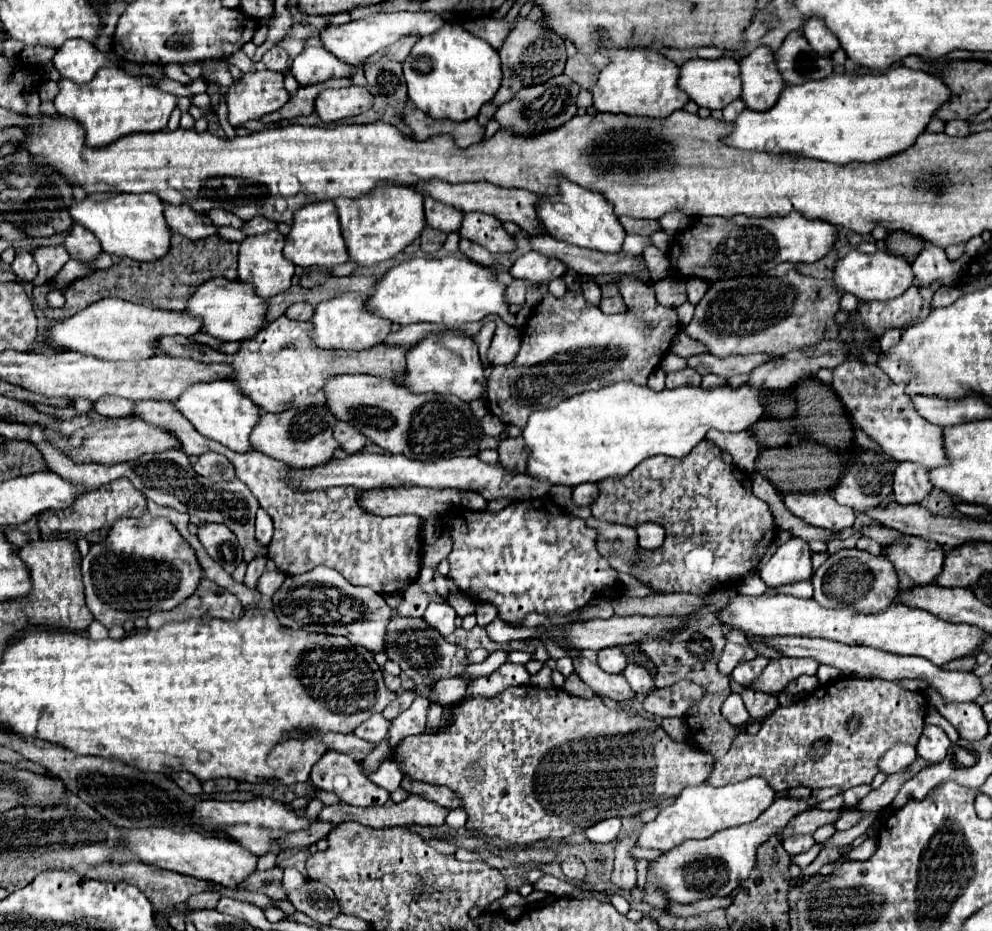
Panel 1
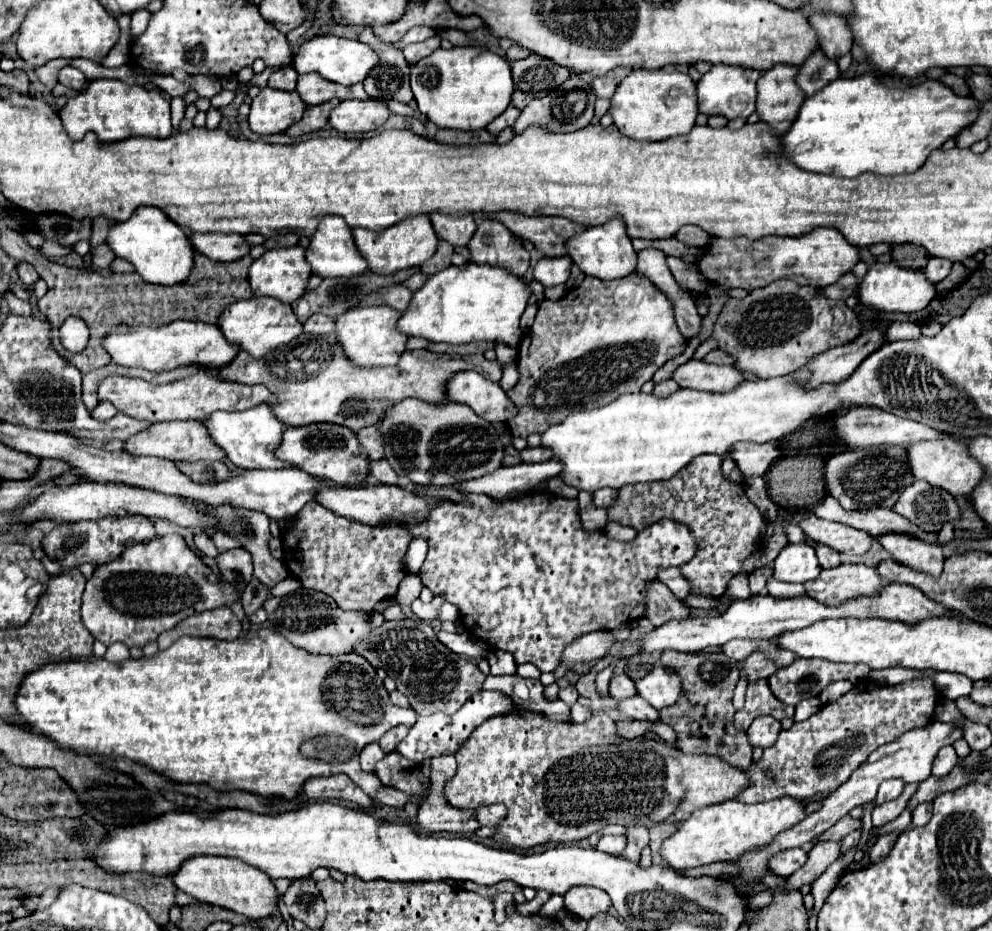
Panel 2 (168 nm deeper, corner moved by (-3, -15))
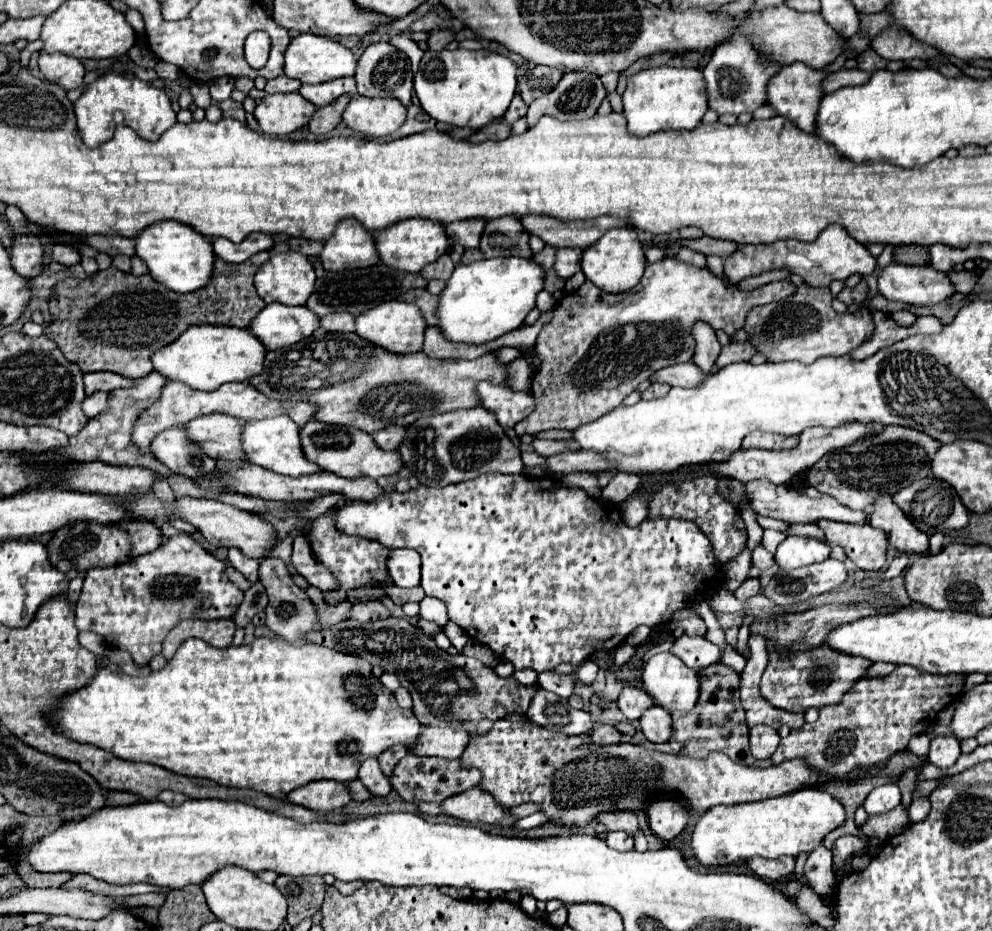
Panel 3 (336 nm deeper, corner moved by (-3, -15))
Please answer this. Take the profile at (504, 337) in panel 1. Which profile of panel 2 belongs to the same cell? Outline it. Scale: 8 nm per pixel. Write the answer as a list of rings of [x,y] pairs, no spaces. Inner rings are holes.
[[[413,350],[405,352],[397,366],[375,366],[375,368],[359,368],[353,362],[345,358],[345,354],[335,354],[327,366],[315,376],[301,384],[297,382],[285,382],[285,392],[277,396],[279,404],[273,406],[275,416],[287,424],[287,426],[307,426],[315,422],[331,422],[339,426],[347,426],[353,432],[359,432],[361,428],[375,426],[389,408],[393,408],[399,400],[405,398],[419,398],[429,404],[443,404],[445,400],[445,384],[447,378],[451,378],[457,372],[463,370],[477,370],[479,374],[487,376],[493,382],[501,380],[501,364],[495,360],[485,360],[483,354],[473,356],[439,356],[429,350]],[[301,388],[303,388],[303,402],[301,400]],[[297,398],[297,404],[293,404]]]

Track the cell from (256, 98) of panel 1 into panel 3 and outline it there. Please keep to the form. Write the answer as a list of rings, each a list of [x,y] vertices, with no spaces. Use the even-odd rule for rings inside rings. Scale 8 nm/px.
[[[267,94],[255,108],[261,130],[269,136],[285,136],[305,128],[315,114],[315,106],[297,94]]]

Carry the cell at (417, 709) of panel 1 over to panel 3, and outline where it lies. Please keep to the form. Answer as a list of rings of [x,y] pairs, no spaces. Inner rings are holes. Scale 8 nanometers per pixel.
[[[463,722],[455,726],[423,726],[419,740],[409,746],[409,752],[419,756],[437,756],[457,760],[469,742],[469,732]]]

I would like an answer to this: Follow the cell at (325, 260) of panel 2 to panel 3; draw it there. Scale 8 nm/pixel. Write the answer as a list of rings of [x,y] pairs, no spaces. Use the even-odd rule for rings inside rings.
[[[343,218],[319,254],[327,272],[343,272],[379,262],[373,236],[353,218]]]

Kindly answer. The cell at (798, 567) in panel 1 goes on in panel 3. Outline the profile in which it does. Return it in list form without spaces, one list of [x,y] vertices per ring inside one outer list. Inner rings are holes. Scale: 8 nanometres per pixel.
[[[787,536],[775,552],[775,562],[781,570],[803,568],[815,562],[823,562],[827,558],[829,558],[829,546],[821,540],[805,536]]]

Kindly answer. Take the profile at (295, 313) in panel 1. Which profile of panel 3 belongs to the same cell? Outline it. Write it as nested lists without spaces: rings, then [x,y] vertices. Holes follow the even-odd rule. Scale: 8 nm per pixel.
[[[343,312],[343,314],[327,314],[321,318],[321,328],[329,332],[353,332],[353,316]]]

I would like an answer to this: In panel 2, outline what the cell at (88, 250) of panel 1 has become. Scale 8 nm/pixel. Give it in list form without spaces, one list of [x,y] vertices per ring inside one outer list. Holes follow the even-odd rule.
[[[107,244],[99,246],[99,248],[91,254],[91,262],[93,262],[93,266],[99,268],[99,270],[109,268],[109,264],[111,264],[113,260],[115,260],[115,254],[113,254],[113,250],[111,250]]]

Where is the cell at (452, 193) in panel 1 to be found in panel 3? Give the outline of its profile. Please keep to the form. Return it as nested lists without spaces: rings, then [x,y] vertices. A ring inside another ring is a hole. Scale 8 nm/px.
[[[523,216],[521,224],[531,236],[539,236],[545,244],[553,248],[581,248],[581,250],[599,240],[599,236],[603,236],[609,228],[629,226],[627,220],[617,220],[613,216],[575,222],[561,222],[551,216]]]

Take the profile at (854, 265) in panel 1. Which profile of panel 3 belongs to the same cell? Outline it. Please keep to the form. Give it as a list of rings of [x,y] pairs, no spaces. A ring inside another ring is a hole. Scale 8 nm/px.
[[[897,262],[881,270],[877,288],[887,300],[911,306],[939,304],[955,292],[947,274],[935,272],[931,266],[905,266]]]

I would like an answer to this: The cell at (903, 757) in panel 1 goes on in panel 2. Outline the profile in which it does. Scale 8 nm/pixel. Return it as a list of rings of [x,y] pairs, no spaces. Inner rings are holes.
[[[885,780],[885,782],[879,786],[879,792],[877,792],[875,800],[873,800],[875,806],[881,806],[881,804],[885,804],[885,802],[891,802],[891,800],[899,798],[899,794],[903,792],[903,788],[905,788],[903,780]]]

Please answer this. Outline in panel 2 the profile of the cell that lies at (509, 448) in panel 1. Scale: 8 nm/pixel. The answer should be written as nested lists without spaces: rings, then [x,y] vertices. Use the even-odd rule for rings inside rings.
[[[527,446],[525,450],[521,450],[521,458],[523,462],[545,462],[553,458],[553,450],[545,446]]]

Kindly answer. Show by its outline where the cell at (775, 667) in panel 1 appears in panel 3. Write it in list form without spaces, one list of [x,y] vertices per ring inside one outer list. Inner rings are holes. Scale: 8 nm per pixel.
[[[767,644],[769,650],[769,664],[765,668],[765,674],[761,678],[761,694],[767,698],[775,708],[789,710],[789,712],[805,712],[807,708],[815,706],[827,706],[837,704],[841,696],[859,680],[863,678],[865,670],[871,666],[871,660],[845,656],[841,652],[835,652],[831,648],[811,648],[807,652],[793,654],[787,660],[779,660],[775,652],[771,650],[771,644]]]

